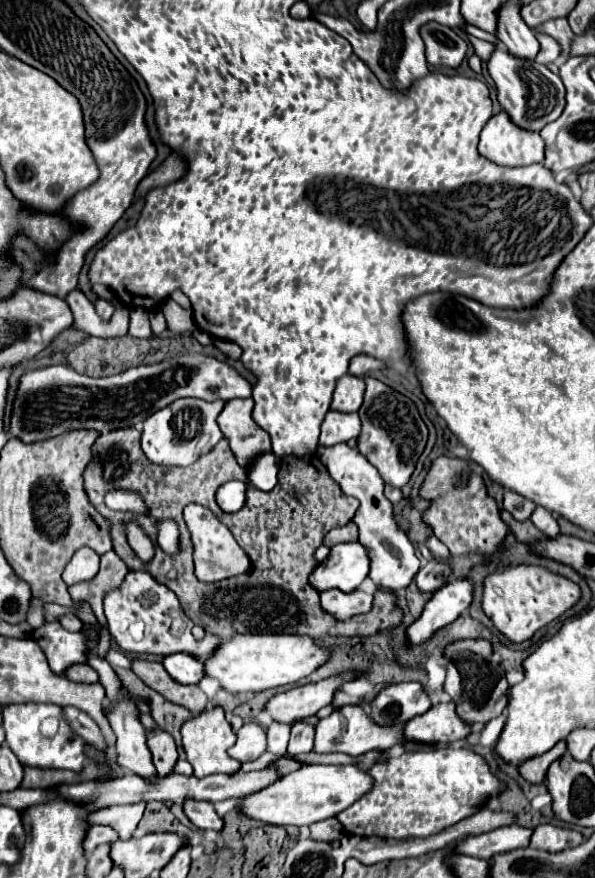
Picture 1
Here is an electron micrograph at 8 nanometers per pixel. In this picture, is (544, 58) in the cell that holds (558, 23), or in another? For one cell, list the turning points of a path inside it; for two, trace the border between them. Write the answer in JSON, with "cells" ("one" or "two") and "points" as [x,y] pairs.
{"cells":"two","points":[[541,37],[547,35],[550,36],[554,41],[557,41],[559,43],[559,46],[561,47],[561,53],[560,57],[558,57],[557,63]]}

